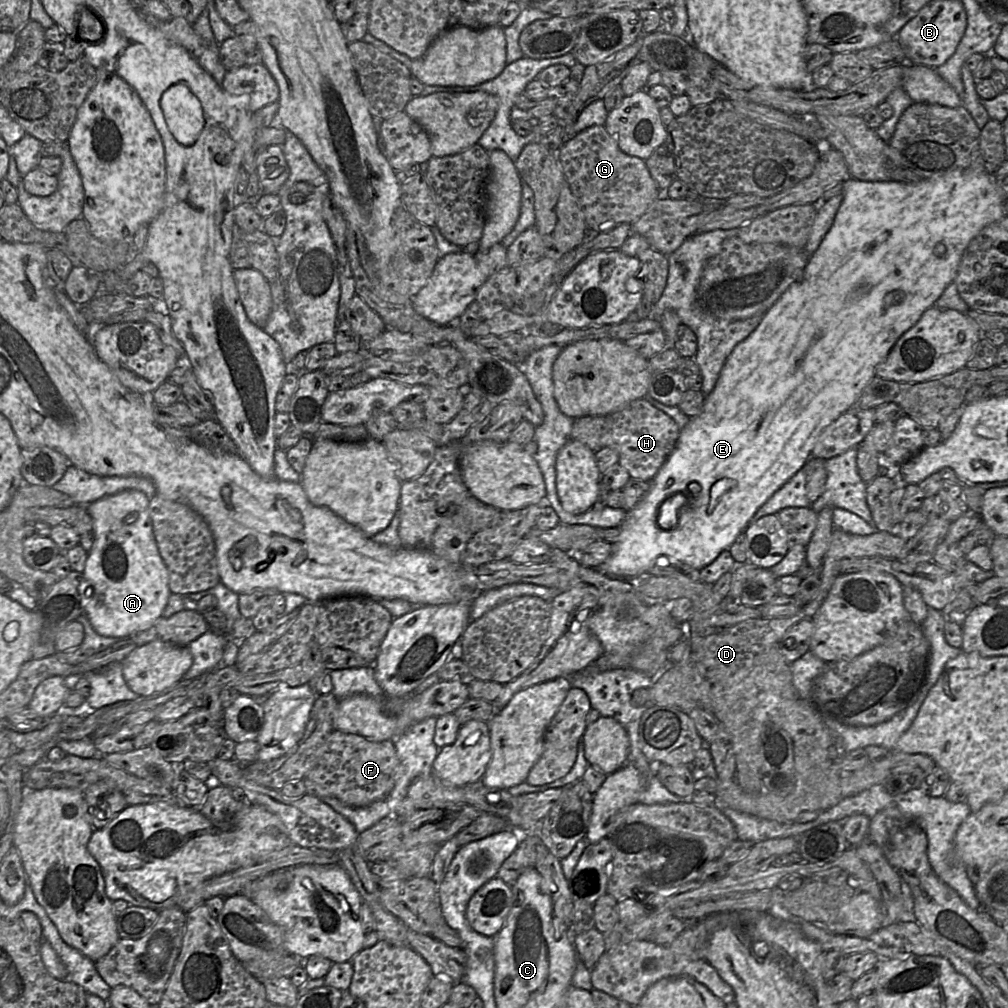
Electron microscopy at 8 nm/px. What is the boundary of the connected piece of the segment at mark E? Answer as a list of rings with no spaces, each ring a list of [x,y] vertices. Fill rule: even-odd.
[[[971,167],[923,178],[914,184],[898,181],[861,181],[850,177],[844,181],[843,195],[844,199],[831,228],[818,249],[810,256],[800,279],[782,293],[762,316],[754,331],[735,346],[720,372],[714,389],[706,396],[702,412],[690,418],[689,422],[680,429],[676,446],[650,482],[648,493],[625,515],[618,527],[619,536],[612,546],[611,555],[597,568],[601,573],[635,576],[649,570],[658,561],[686,565],[700,571],[711,564],[723,551],[728,550],[737,537],[743,534],[757,510],[803,468],[811,457],[811,451],[820,433],[841,414],[852,408],[861,391],[875,376],[876,365],[887,356],[899,337],[917,323],[926,309],[935,306],[944,289],[954,282],[962,254],[969,242],[983,227],[1005,216],[1005,200],[993,172]],[[677,502],[680,503],[680,512],[668,517],[667,510],[676,506]]]

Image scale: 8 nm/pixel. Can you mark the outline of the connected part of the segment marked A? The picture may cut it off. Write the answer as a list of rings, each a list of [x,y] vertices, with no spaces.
[[[124,490],[85,506],[93,520],[95,541],[78,588],[83,614],[101,636],[124,639],[151,628],[162,617],[171,594],[169,574],[160,556],[149,511],[150,500],[139,490]]]

